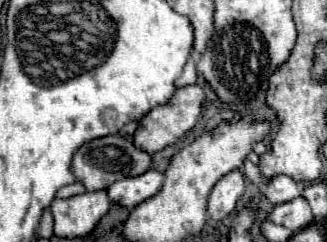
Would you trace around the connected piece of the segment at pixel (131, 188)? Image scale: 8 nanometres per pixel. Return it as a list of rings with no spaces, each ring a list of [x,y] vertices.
[[[147,170],[141,176],[135,178],[125,178],[119,180],[115,184],[111,184],[107,188],[107,196],[113,204],[125,206],[125,208],[133,208],[137,204],[141,204],[143,200],[155,196],[159,192],[159,188],[163,186],[163,174],[155,172],[155,170]]]

